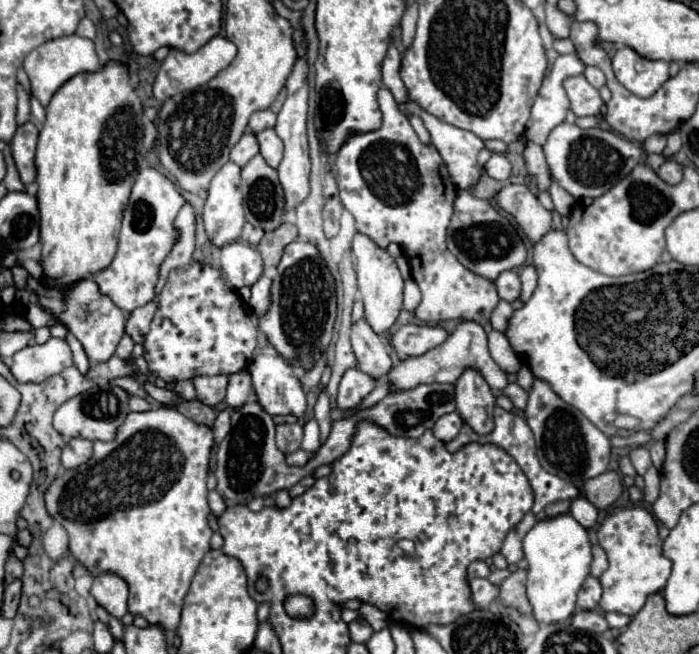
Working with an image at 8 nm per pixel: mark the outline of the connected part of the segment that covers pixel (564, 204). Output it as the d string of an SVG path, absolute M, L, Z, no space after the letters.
M551 176L549 194L551 194L551 200L553 200L553 204L555 204L555 210L557 210L561 216L569 216L575 198L573 198L565 188L561 188L559 182L557 182L553 176Z

